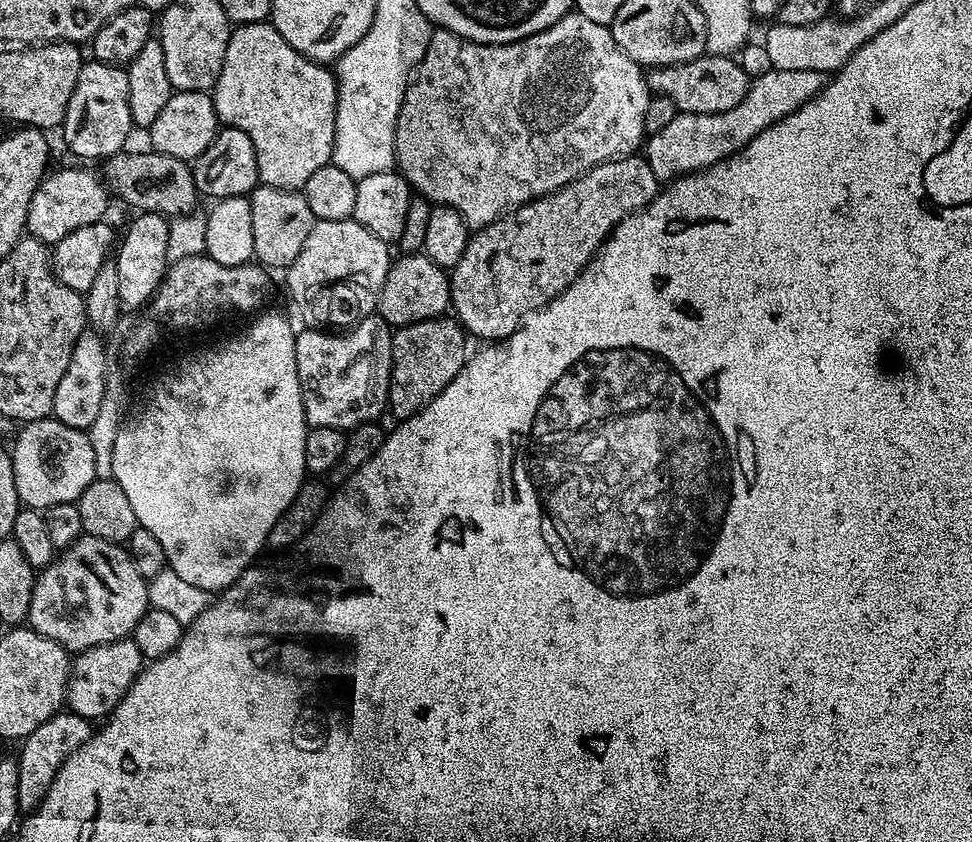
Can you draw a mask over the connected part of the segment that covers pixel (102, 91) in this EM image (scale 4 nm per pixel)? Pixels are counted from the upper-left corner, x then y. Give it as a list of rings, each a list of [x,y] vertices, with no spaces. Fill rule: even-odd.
[[[89,59],[84,62],[78,74],[78,82],[74,82],[74,94],[70,94],[70,102],[66,106],[62,133],[68,148],[76,156],[81,156],[81,161],[97,160],[103,162],[115,152],[125,151],[128,135],[134,132],[132,115],[130,114],[130,82],[127,71],[115,64],[103,64],[101,60]]]

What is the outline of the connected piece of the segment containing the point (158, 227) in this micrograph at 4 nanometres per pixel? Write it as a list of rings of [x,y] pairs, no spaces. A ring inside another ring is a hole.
[[[140,212],[122,232],[114,252],[114,263],[118,274],[118,302],[121,313],[136,312],[147,305],[164,281],[164,273],[170,267],[166,246],[170,242],[169,221],[158,212]]]

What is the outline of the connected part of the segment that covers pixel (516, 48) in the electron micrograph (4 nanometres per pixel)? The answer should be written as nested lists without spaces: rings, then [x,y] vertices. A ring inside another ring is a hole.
[[[575,10],[566,13],[546,30],[509,44],[479,44],[453,32],[436,30],[426,46],[426,54],[411,77],[400,107],[396,123],[396,168],[400,175],[408,179],[413,193],[432,201],[433,205],[444,204],[458,210],[469,229],[485,228],[490,222],[500,219],[505,212],[537,200],[539,196],[557,192],[571,180],[577,180],[579,176],[583,176],[591,168],[597,168],[599,164],[605,164],[607,160],[619,160],[621,156],[633,155],[646,140],[644,123],[649,99],[648,82],[641,65],[635,64],[621,50],[618,42],[614,42],[611,27],[590,22],[590,18]]]

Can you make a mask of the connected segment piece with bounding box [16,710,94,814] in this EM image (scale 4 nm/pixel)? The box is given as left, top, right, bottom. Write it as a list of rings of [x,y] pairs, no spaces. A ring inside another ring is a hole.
[[[61,710],[50,718],[46,718],[46,722],[42,722],[42,726],[38,726],[38,730],[34,730],[34,734],[24,737],[19,745],[19,748],[21,747],[20,756],[18,755],[16,760],[18,806],[21,813],[31,814],[40,807],[40,803],[43,802],[44,796],[50,790],[62,762],[66,762],[66,758],[70,758],[70,754],[74,754],[74,750],[82,747],[91,738],[93,731],[93,721],[82,718],[73,712]]]

